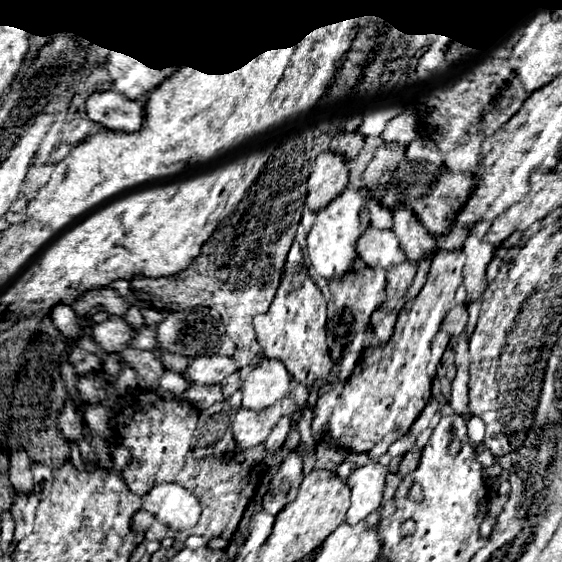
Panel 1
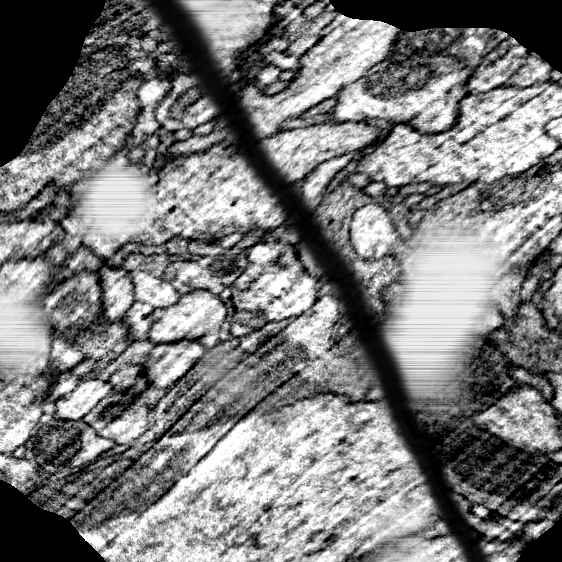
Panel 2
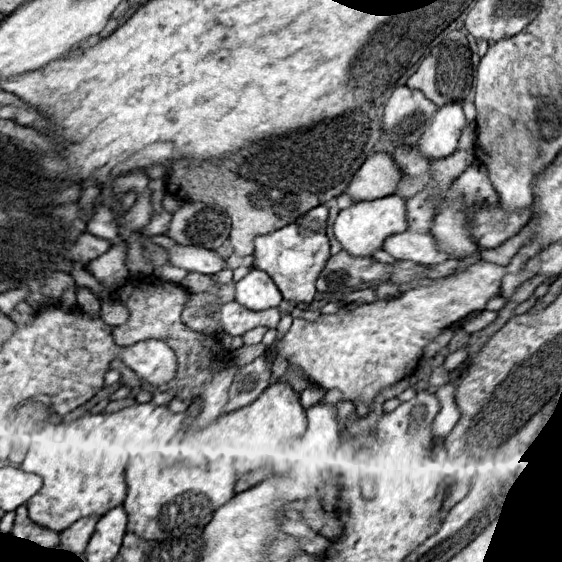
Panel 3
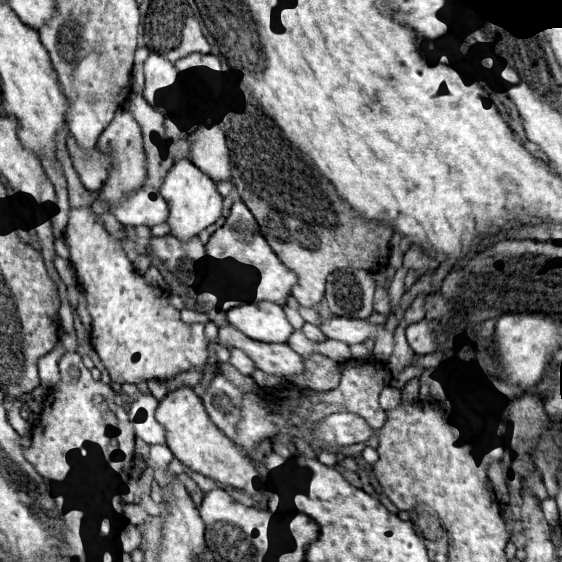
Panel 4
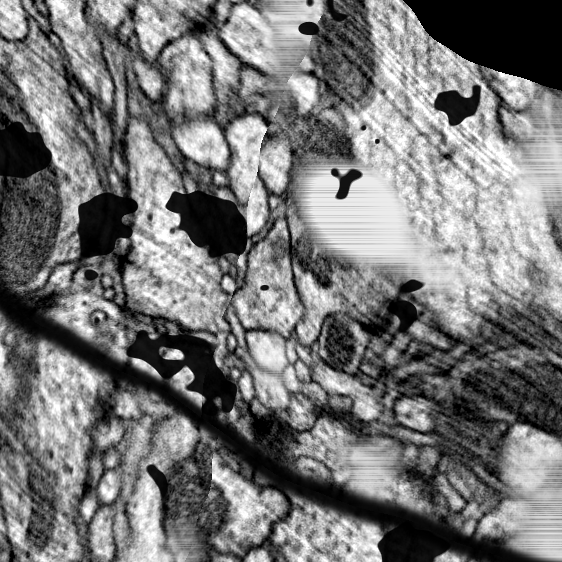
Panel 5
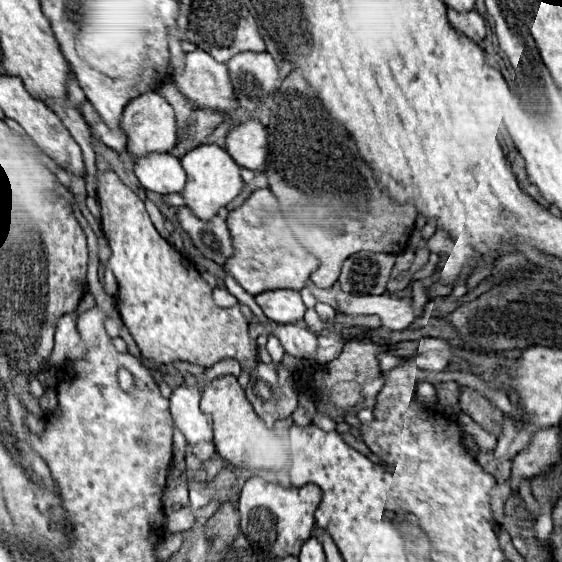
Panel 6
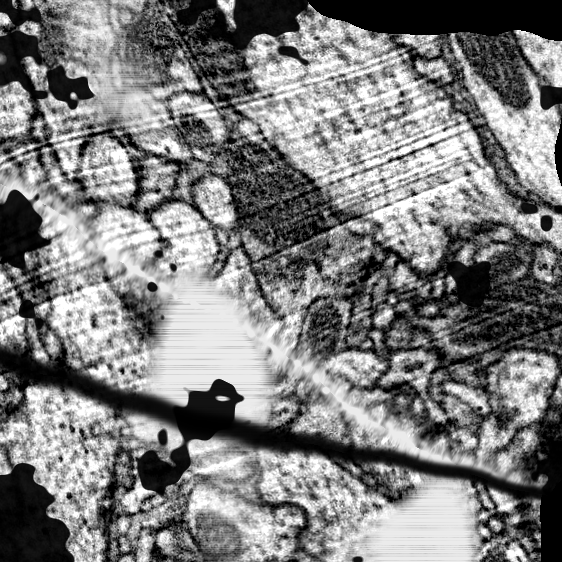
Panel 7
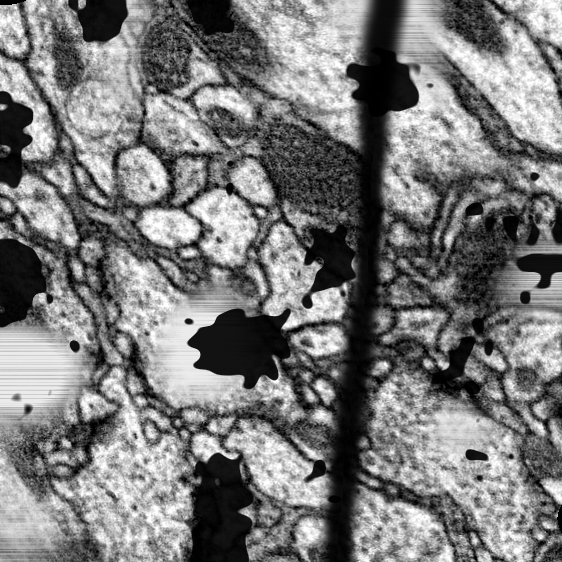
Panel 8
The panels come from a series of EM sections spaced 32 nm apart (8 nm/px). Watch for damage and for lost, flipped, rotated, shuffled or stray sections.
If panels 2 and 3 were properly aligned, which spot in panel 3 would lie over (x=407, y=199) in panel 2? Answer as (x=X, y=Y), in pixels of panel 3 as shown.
(x=124, y=394)

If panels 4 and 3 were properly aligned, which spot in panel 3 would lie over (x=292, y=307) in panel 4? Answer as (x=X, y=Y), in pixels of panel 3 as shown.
(x=246, y=264)

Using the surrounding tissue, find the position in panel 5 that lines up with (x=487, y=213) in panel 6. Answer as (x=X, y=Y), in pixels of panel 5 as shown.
(x=517, y=261)

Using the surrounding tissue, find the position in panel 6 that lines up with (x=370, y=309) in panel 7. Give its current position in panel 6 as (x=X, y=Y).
(x=413, y=263)

